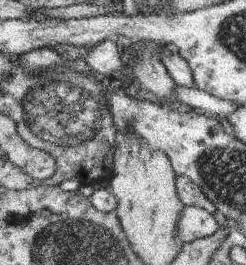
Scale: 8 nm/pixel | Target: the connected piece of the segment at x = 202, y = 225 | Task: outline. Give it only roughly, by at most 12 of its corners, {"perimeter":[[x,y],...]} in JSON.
{"perimeter":[[183,206],[176,240],[183,244],[216,232],[216,220],[197,206]]}

